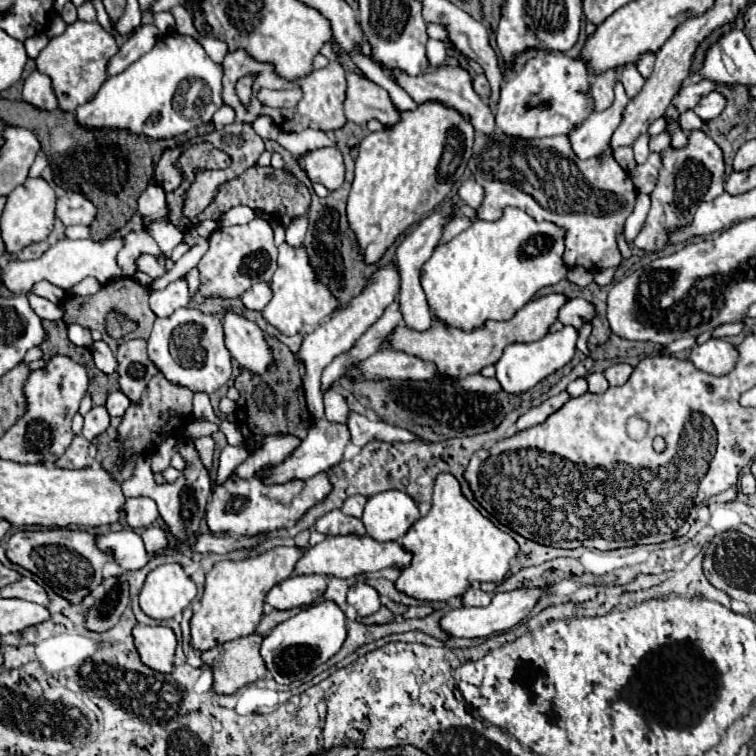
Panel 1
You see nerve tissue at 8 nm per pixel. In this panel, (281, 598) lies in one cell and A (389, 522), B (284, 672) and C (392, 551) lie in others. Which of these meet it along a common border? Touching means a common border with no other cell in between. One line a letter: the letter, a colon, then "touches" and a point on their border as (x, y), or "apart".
A: apart
B: touches (312, 603)
C: touches (310, 574)

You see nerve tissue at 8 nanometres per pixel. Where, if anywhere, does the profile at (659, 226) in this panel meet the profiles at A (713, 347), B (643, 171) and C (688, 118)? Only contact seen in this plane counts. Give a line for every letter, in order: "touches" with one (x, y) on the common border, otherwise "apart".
A: apart
B: touches (658, 173)
C: touches (693, 128)

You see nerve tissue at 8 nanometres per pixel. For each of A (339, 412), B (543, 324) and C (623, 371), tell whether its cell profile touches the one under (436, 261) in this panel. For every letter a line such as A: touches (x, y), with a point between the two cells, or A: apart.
A: apart
B: touches (484, 323)
C: apart

